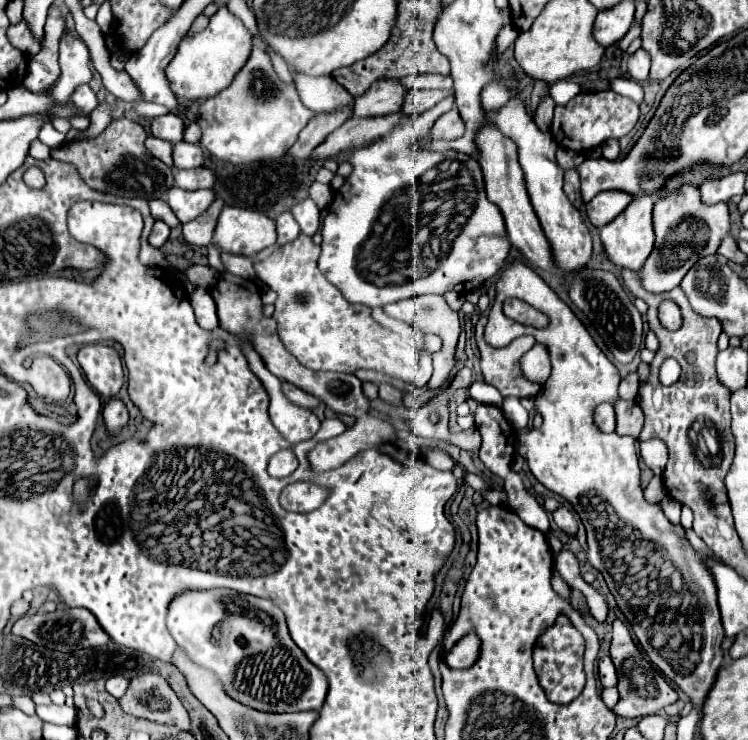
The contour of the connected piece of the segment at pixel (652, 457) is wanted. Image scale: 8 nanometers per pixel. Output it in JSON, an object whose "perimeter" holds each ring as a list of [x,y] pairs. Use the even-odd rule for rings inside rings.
{"perimeter":[[[650,439],[646,443],[642,441],[640,455],[642,455],[644,463],[654,471],[654,475],[662,475],[664,465],[668,461],[668,449],[666,449],[664,441],[660,441],[660,439]]]}

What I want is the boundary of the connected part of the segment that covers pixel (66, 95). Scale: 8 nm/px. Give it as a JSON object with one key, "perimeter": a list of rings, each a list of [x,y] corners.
{"perimeter":[[[70,33],[64,35],[60,41],[60,69],[62,75],[58,81],[48,89],[48,97],[54,103],[72,103],[72,95],[76,87],[86,85],[92,81],[92,71],[90,71],[90,51],[80,37],[74,37]]]}

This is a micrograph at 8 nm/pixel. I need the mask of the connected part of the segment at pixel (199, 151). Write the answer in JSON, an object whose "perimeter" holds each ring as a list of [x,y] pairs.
{"perimeter":[[[180,141],[174,145],[174,169],[194,169],[204,165],[204,149],[198,143]]]}

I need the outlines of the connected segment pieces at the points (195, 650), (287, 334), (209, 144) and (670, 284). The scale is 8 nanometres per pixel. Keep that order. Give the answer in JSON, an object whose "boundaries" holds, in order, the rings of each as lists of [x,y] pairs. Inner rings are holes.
{"boundaries":[[[[228,589],[186,591],[170,603],[166,623],[190,661],[214,671],[234,701],[266,713],[320,711],[328,691],[326,675],[300,653],[290,639],[284,613],[272,601]],[[218,625],[222,641],[214,639]]],[[[300,233],[294,241],[278,247],[268,259],[256,261],[254,271],[256,277],[262,279],[270,289],[278,293],[276,299],[276,311],[274,319],[278,323],[278,333],[286,349],[308,369],[312,371],[344,371],[354,373],[356,369],[374,369],[382,371],[386,375],[412,381],[412,375],[418,365],[418,351],[412,349],[406,339],[402,339],[398,333],[382,327],[376,323],[370,315],[370,309],[364,305],[348,303],[346,297],[342,297],[340,289],[334,287],[318,269],[318,257],[320,257],[320,245],[314,245],[312,239],[304,233]]],[[[254,45],[248,63],[238,71],[238,75],[234,77],[230,87],[222,89],[218,95],[206,99],[198,107],[198,111],[194,115],[194,121],[202,129],[200,145],[204,149],[208,149],[214,157],[218,157],[222,161],[230,161],[234,165],[240,165],[240,163],[252,163],[252,161],[282,157],[298,141],[298,133],[306,127],[306,123],[312,115],[314,115],[314,111],[310,111],[308,107],[302,105],[294,85],[284,83],[276,75],[276,71],[272,67],[272,61],[270,61],[270,55],[264,49]]],[[[684,183],[672,193],[666,193],[654,203],[654,231],[656,245],[644,267],[640,269],[642,285],[646,291],[664,293],[680,285],[688,269],[702,257],[714,255],[724,237],[732,235],[730,209],[726,201],[706,205],[700,197],[700,189],[692,183]]]]}

